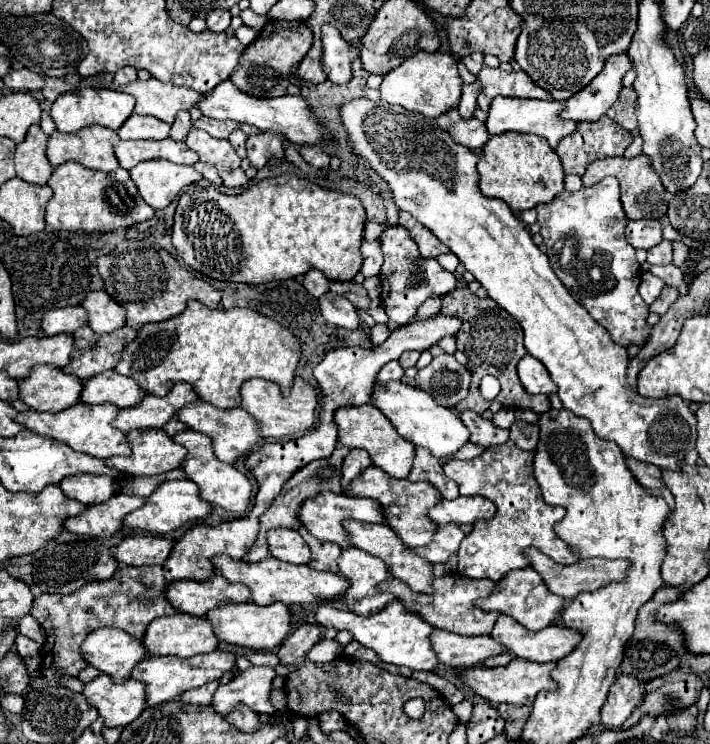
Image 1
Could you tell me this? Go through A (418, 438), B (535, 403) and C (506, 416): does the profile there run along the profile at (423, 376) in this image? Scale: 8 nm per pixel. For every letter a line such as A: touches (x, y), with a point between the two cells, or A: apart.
A: touches (434, 398)
B: touches (469, 383)
C: apart

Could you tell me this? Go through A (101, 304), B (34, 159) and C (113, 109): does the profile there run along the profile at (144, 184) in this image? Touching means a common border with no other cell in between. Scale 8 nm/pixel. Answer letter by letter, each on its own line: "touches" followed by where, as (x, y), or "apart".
A: apart
B: apart
C: apart

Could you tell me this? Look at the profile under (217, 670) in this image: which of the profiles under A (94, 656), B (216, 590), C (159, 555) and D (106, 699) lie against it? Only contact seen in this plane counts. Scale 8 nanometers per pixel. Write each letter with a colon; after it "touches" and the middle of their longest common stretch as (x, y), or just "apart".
A: touches (136, 666)
B: apart
C: apart
D: touches (145, 687)

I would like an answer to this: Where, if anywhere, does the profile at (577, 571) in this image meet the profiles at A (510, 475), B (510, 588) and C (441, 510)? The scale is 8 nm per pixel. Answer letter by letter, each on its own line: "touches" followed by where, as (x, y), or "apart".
A: touches (547, 556)
B: touches (546, 584)
C: apart

